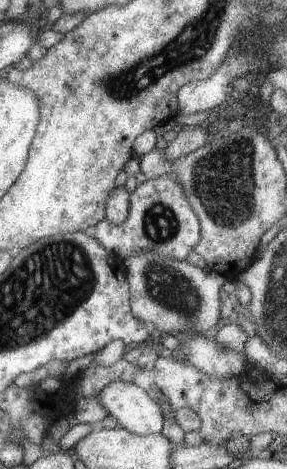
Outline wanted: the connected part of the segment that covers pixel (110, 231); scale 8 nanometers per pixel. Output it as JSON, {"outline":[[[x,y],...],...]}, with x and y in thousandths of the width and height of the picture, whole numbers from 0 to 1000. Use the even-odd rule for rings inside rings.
{"outline":[[[599,375],[516,380],[449,412],[439,467],[411,480],[348,469],[328,480],[328,510],[425,557],[488,535],[533,535],[603,554],[645,557],[652,539],[693,512],[690,465],[648,429],[634,397]]]}

